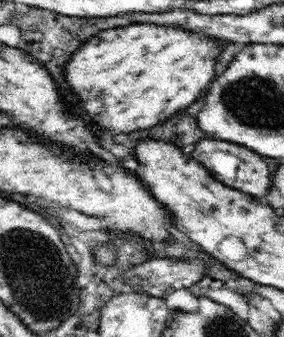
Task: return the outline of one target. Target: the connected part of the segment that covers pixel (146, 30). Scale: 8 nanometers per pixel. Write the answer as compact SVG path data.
M135 23L127 27L114 27L100 31L87 39L67 61L65 80L79 95L85 113L113 133L127 133L137 129L147 129L159 122L164 122L173 113L180 113L192 107L200 100L201 93L206 93L219 73L217 71L217 55L225 49L226 40L212 38L201 32L192 32L171 25L149 25Z

